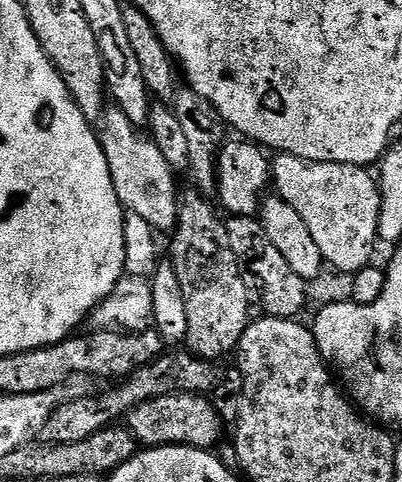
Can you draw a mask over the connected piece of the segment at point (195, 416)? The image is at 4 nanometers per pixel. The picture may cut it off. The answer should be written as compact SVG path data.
M173 393L141 401L124 417L125 428L143 446L190 445L193 449L213 450L223 440L222 417L214 410L211 398L196 393Z

